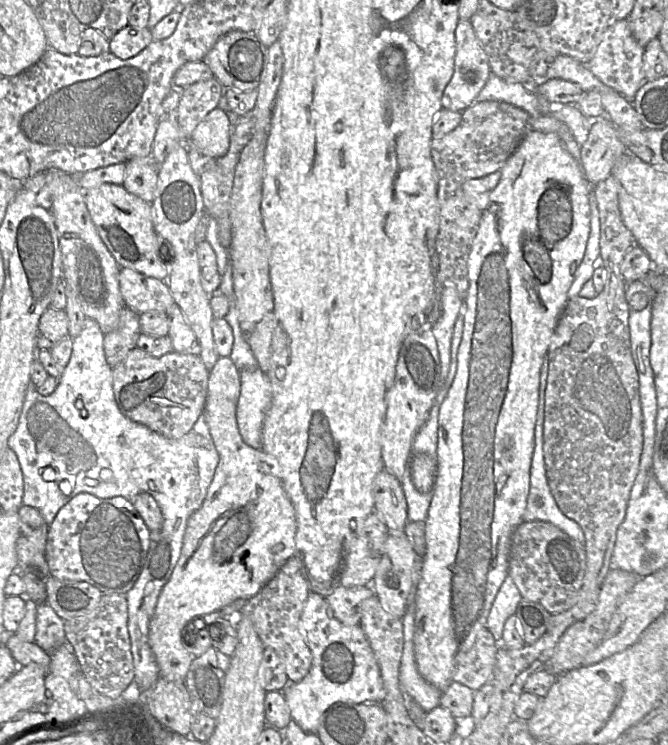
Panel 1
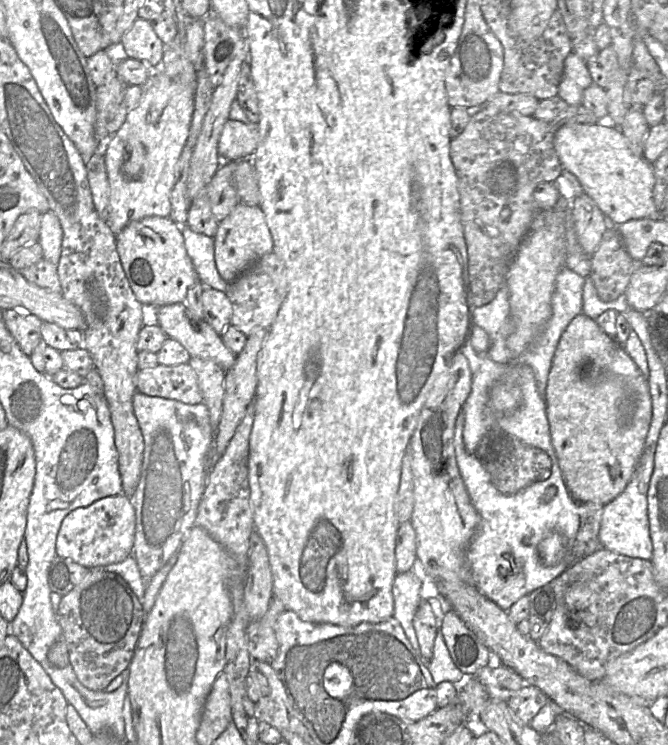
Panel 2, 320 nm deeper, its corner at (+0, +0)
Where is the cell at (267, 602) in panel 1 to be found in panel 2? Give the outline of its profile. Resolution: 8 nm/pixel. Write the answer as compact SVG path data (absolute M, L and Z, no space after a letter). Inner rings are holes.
M273 597L266 614L258 620L251 621L247 626L247 648L253 661L271 663L276 658L279 643L275 626L278 617L285 610L283 602Z

